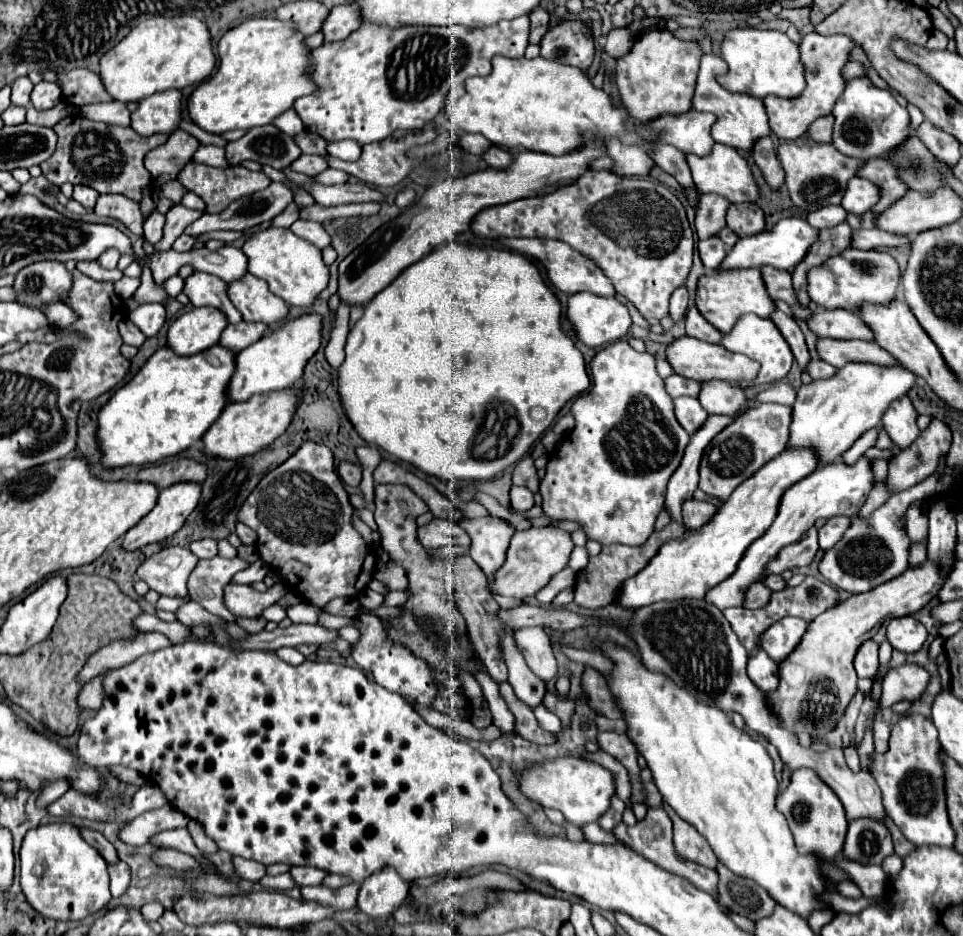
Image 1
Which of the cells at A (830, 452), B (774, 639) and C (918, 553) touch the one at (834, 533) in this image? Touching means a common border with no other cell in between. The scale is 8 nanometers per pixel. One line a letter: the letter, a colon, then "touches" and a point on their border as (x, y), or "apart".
A: apart
B: apart
C: apart

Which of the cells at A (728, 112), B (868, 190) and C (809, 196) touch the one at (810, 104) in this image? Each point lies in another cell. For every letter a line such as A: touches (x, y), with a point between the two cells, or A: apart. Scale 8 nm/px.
A: touches (767, 117)
B: apart
C: touches (787, 140)

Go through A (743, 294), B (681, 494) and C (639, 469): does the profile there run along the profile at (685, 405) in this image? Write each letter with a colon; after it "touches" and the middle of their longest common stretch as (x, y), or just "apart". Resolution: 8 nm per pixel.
A: apart
B: touches (701, 426)
C: touches (677, 419)

